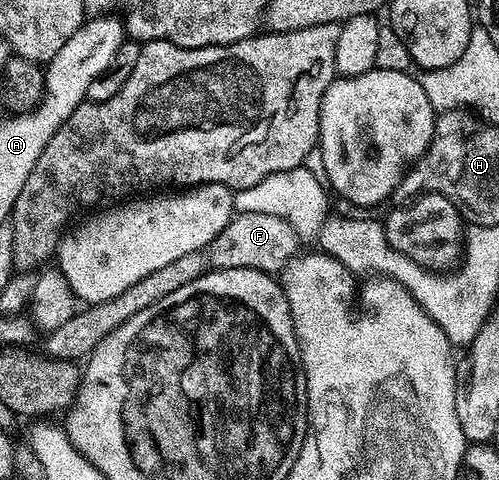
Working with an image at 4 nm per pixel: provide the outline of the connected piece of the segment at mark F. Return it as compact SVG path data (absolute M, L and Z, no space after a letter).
M237 212L233 219L213 239L207 251L214 269L246 268L270 274L280 274L299 255L299 237L293 225L275 214L247 214Z

